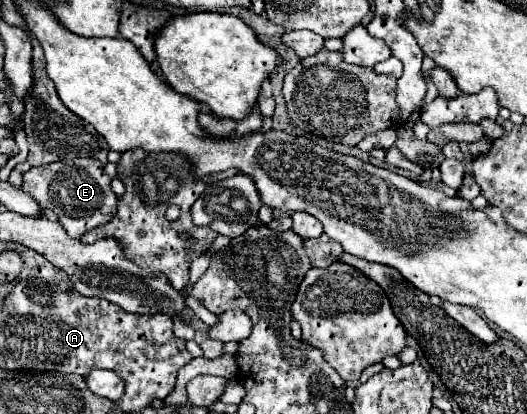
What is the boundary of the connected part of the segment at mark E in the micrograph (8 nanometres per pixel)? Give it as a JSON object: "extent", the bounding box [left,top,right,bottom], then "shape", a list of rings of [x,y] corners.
{"extent":[22,158,116,238],"shape":[[[74,158],[70,162],[52,162],[46,166],[30,168],[24,174],[22,190],[36,198],[42,208],[52,210],[58,222],[72,238],[80,238],[92,228],[104,226],[116,214],[116,194],[110,188],[112,178],[104,172],[104,166],[96,158]]]}

